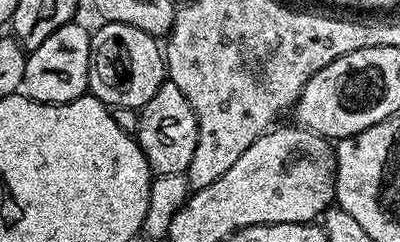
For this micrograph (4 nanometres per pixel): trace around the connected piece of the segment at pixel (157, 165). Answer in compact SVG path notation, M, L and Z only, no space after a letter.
M165 79L162 87L154 91L154 99L150 99L150 103L146 103L139 114L140 122L134 136L140 142L140 150L146 155L153 174L184 173L190 159L194 159L198 143L198 123L194 107L190 107L186 95L182 95L182 91L178 91L172 81Z

